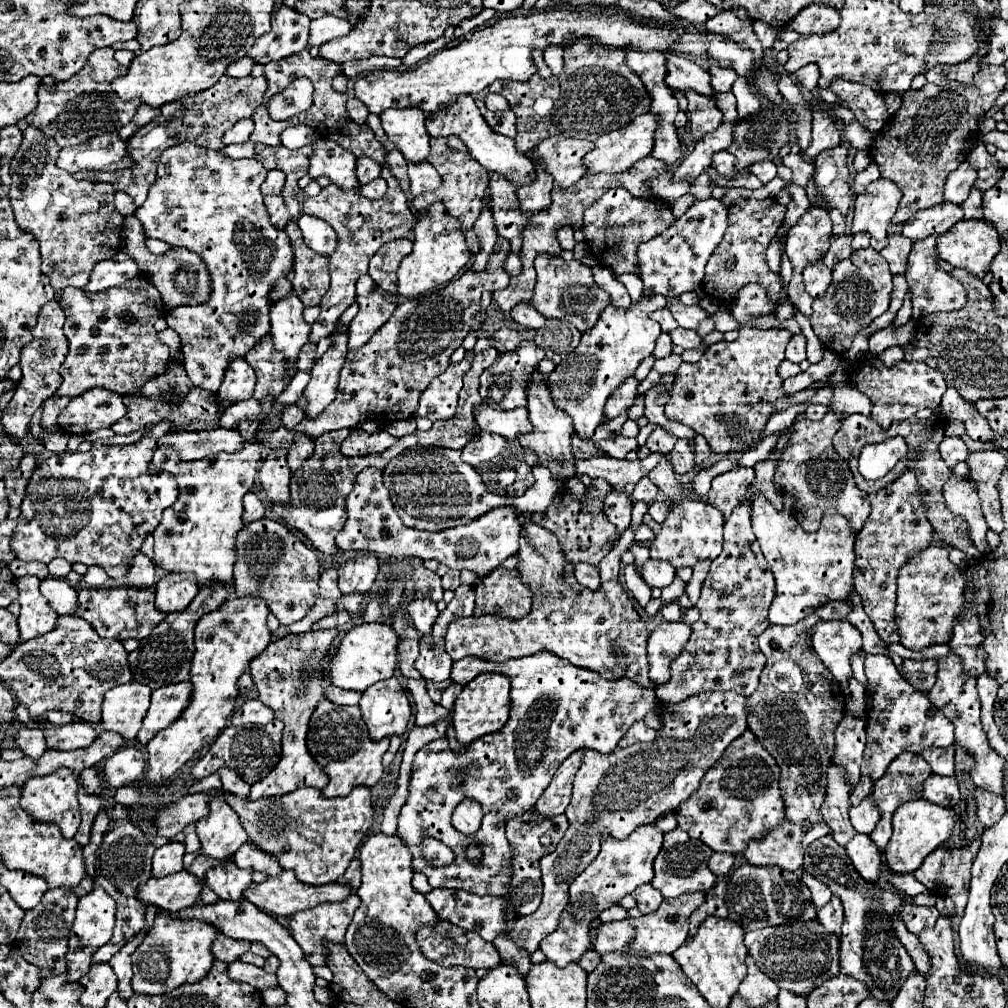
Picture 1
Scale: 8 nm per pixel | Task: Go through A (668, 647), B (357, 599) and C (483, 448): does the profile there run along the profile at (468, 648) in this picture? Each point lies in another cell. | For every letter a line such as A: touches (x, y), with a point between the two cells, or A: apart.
A: touches (648, 662)
B: apart
C: apart

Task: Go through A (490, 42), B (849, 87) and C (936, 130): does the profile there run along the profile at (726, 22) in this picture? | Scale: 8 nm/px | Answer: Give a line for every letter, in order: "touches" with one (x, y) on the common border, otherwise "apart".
A: touches (732, 42)
B: apart
C: apart

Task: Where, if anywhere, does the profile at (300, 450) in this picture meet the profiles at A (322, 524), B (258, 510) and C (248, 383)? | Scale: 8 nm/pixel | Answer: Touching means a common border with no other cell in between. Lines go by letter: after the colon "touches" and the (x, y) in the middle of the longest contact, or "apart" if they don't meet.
A: touches (304, 463)
B: apart
C: apart

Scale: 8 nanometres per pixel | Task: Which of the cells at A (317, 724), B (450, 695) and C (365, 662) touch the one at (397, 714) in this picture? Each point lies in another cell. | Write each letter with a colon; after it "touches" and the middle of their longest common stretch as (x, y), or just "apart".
A: touches (367, 728)
B: apart
C: touches (377, 682)

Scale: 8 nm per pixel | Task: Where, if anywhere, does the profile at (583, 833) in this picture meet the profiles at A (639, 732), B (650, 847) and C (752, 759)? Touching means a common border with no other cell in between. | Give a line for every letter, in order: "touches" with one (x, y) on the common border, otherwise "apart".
A: touches (639, 743)
B: touches (568, 893)
C: touches (721, 756)

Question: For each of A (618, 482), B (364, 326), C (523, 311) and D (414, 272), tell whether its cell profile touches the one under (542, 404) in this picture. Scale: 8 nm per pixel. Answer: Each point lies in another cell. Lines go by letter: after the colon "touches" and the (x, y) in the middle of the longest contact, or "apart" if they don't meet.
A: touches (575, 467)
B: apart
C: apart
D: apart

